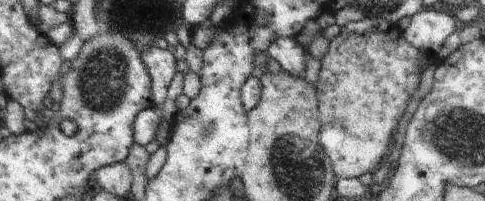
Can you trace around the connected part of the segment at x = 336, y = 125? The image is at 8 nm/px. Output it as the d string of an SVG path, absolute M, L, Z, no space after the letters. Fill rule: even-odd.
M381 16L377 17L364 17L357 22L349 23L344 27L341 27L340 33L331 41L328 53L321 59L321 69L319 71L319 79L317 81L317 94L318 94L318 105L321 111L321 123L324 123L322 127L322 145L328 149L326 151L330 155L330 159L333 160L333 168L335 174L339 178L357 178L364 173L372 173L380 164L384 162L382 157L388 149L388 143L392 139L392 133L396 129L396 123L400 119L400 115L404 113L404 107L408 103L408 97L414 93L416 89L416 83L418 83L418 73L420 73L420 67L418 67L418 51L414 47L410 47L404 37L402 37L402 32L398 25L394 22L389 22L388 20L382 19Z

